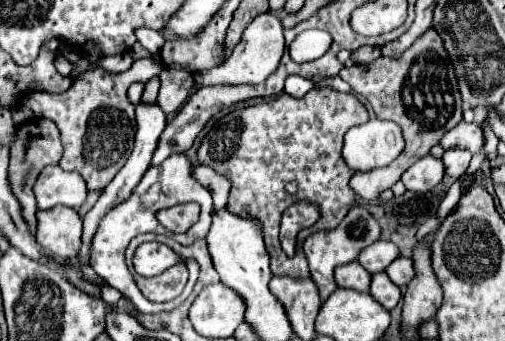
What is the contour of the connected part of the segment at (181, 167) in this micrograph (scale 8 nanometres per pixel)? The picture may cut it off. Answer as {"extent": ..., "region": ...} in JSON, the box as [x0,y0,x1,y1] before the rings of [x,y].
{"extent":[92,153,212,313],"region":[[[174,153],[170,155],[162,165],[158,167],[150,167],[146,171],[146,175],[142,177],[142,181],[138,183],[138,187],[134,189],[134,195],[118,205],[114,211],[110,211],[106,215],[106,219],[102,219],[96,235],[94,235],[94,243],[92,243],[92,269],[106,281],[106,285],[112,285],[116,289],[122,291],[122,295],[126,295],[134,307],[140,311],[140,313],[158,313],[158,311],[170,311],[174,307],[178,307],[178,303],[182,303],[186,297],[189,297],[194,289],[194,285],[199,277],[198,263],[194,263],[194,259],[186,259],[186,265],[188,265],[189,278],[188,282],[180,297],[172,299],[172,301],[164,301],[164,303],[154,303],[150,299],[146,299],[142,295],[142,291],[138,289],[132,273],[126,265],[126,247],[128,243],[140,235],[140,233],[158,233],[158,235],[168,235],[168,231],[158,223],[156,219],[156,211],[162,209],[162,207],[172,207],[172,205],[180,205],[180,203],[188,203],[188,201],[196,201],[202,211],[200,211],[200,219],[198,223],[194,223],[184,235],[176,235],[174,239],[180,243],[180,245],[192,245],[194,241],[198,239],[204,239],[206,233],[210,231],[210,225],[212,225],[212,197],[210,197],[210,191],[206,191],[192,175],[192,163],[190,159],[186,157],[186,153]]]}

